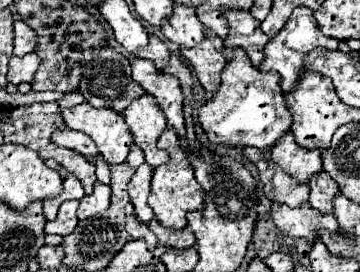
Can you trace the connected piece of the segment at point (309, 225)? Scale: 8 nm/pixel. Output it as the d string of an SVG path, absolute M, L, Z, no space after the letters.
M273 203L271 207L271 217L279 229L283 229L289 237L303 237L315 241L317 229L327 227L331 233L339 229L337 219L331 213L317 213L309 203L299 205L299 207L287 207L281 203Z

